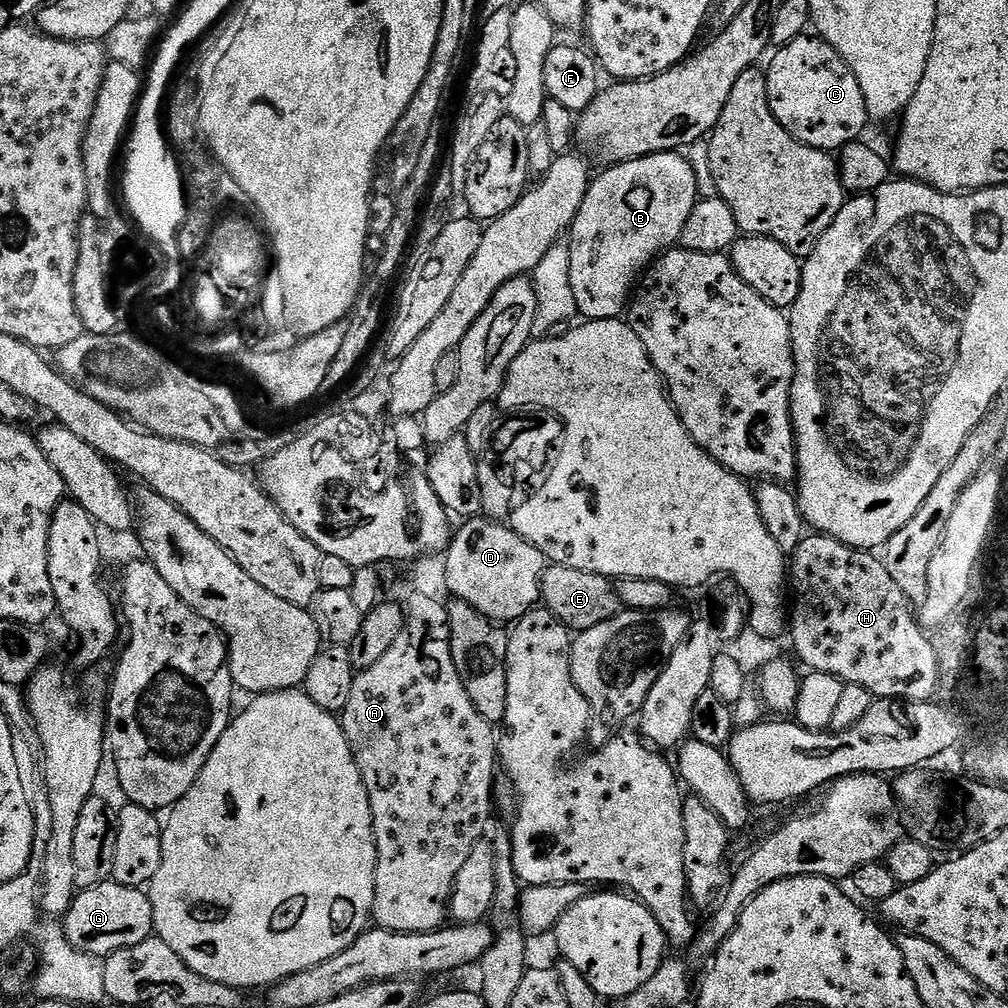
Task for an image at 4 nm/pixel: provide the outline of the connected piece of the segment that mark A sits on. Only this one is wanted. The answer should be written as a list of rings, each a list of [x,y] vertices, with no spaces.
[[[413,595],[411,599],[412,601],[406,604],[406,619],[402,626],[402,634],[398,634],[394,646],[390,646],[390,650],[382,654],[379,662],[357,671],[354,686],[350,689],[350,699],[347,700],[342,713],[344,733],[356,759],[358,770],[362,774],[362,782],[366,786],[366,794],[372,807],[372,829],[376,839],[372,920],[387,932],[435,932],[445,927],[450,916],[448,899],[452,897],[454,878],[458,878],[458,870],[462,870],[470,850],[474,850],[479,840],[485,839],[484,831],[487,830],[488,819],[492,816],[492,775],[498,772],[498,732],[493,725],[486,722],[486,718],[482,718],[482,714],[478,714],[478,710],[474,710],[474,702],[454,666],[448,609],[445,602],[434,602],[433,599],[420,595]]]

